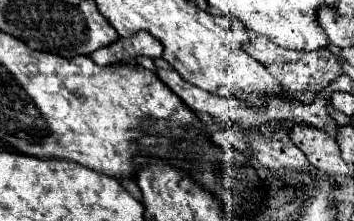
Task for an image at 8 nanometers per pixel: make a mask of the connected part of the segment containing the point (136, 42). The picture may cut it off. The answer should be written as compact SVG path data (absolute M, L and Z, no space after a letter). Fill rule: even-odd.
M138 31L130 37L120 37L118 41L110 43L108 47L102 47L102 49L96 49L94 53L90 53L90 57L96 65L112 65L118 61L126 63L140 55L146 55L152 59L162 55L162 45L156 41L156 37L152 37L150 33L144 33L144 31Z

